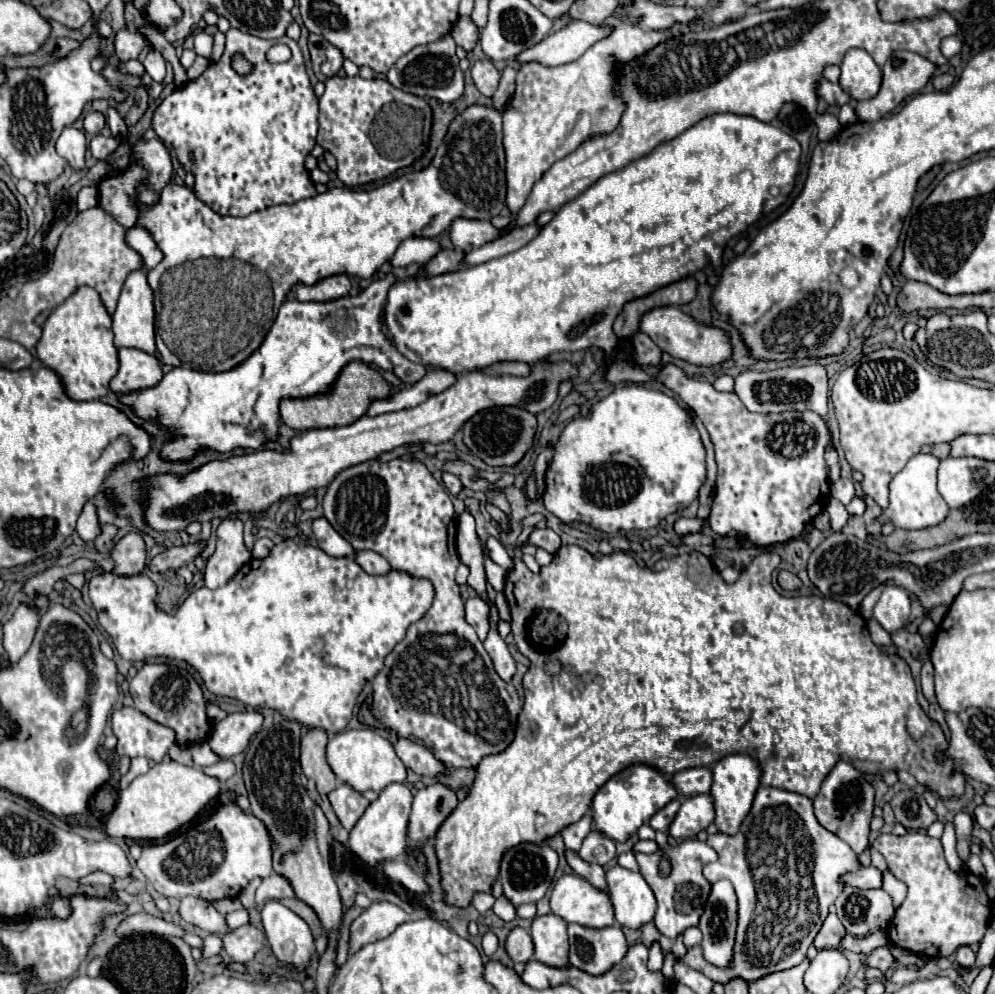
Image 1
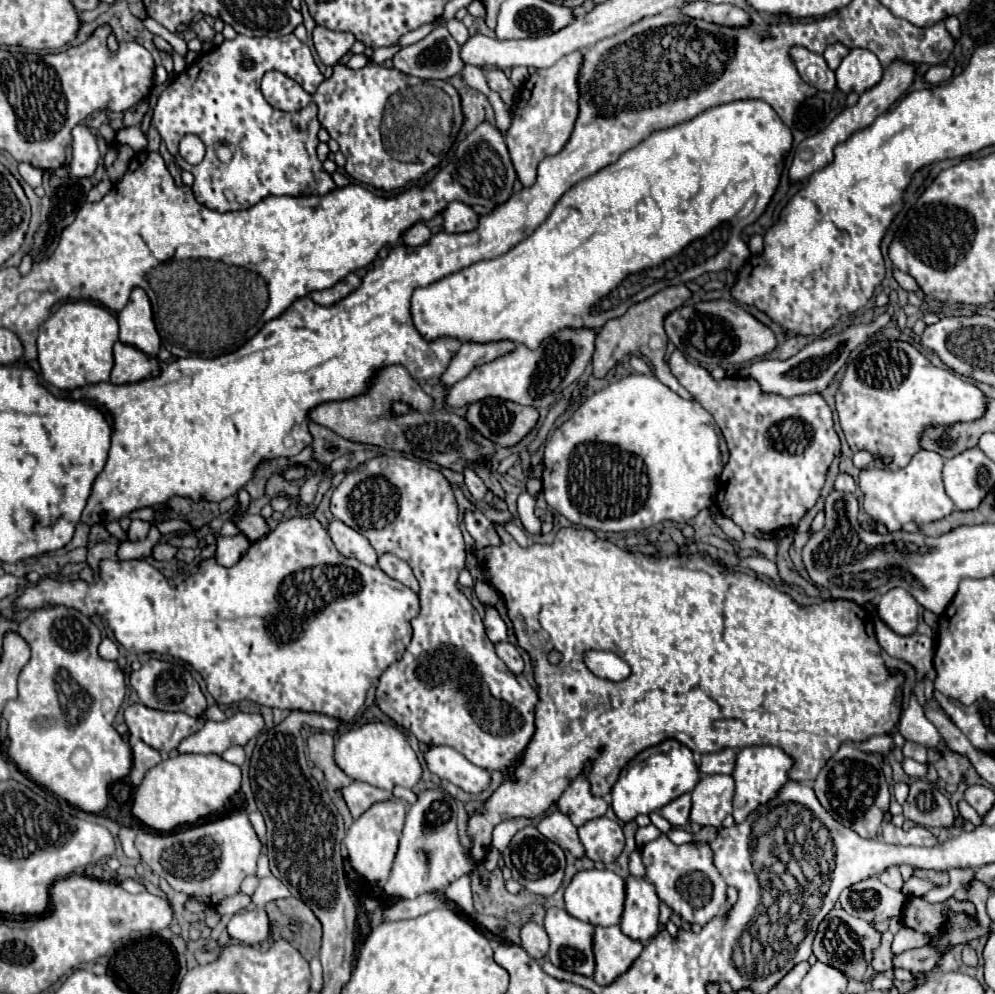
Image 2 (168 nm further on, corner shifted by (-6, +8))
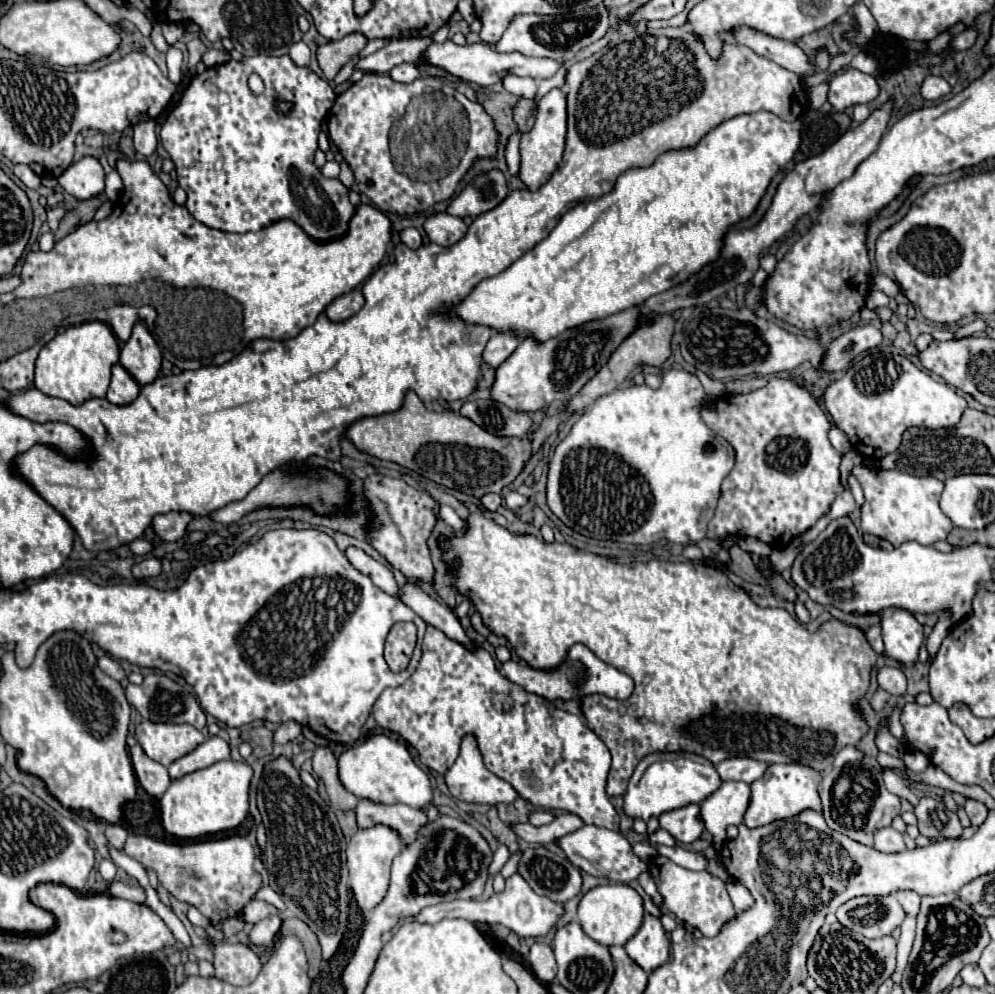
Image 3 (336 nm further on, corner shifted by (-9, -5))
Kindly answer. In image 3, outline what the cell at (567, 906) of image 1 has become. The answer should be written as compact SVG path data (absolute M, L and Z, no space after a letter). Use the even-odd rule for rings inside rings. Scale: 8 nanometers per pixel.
M624 883L592 887L578 903L578 921L584 929L584 933L606 947L624 945L638 931L642 917L644 917L642 897Z

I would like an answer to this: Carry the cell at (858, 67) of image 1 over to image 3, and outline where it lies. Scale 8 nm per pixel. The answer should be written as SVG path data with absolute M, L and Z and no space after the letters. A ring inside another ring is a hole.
M844 69L832 79L828 101L836 111L844 111L846 107L874 101L878 93L880 93L880 87L874 75L866 75L856 69Z

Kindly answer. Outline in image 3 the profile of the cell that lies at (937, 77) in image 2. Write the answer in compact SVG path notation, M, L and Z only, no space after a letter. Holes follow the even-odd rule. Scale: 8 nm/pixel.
M930 75L930 77L924 79L924 83L920 87L920 93L922 93L924 99L936 101L936 99L940 99L940 97L944 97L944 95L950 93L950 85L948 85L948 81L944 77Z

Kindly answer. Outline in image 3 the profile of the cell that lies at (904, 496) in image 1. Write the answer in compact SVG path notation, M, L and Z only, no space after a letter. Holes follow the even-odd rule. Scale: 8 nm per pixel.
M854 467L852 469L854 477L860 481L864 489L864 505L862 505L862 531L882 537L890 541L894 547L902 545L904 541L916 541L920 545L932 545L934 541L946 539L946 535L952 531L952 521L942 513L938 501L944 489L944 483L936 477L916 477L908 473L898 473L898 471L884 471L884 469L868 469L868 467Z

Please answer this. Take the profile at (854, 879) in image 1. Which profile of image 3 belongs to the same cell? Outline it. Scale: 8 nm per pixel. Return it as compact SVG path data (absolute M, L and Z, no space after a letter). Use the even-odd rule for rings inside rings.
M896 891L896 899L908 915L914 915L914 917L918 915L918 909L920 909L920 895L918 893L914 893L914 891Z

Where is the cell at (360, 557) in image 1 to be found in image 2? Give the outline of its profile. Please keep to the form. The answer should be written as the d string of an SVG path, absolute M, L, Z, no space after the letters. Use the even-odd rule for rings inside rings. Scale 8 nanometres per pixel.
M383 554L383 556L379 556L379 568L381 568L389 578L393 578L393 580L409 586L415 594L419 594L419 582L415 580L409 564L403 562L401 558L397 558L397 556L393 556L393 554Z

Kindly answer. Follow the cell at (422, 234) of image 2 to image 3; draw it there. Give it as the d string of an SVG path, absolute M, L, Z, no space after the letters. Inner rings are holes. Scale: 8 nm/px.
M404 229L404 231L400 231L400 239L410 249L418 249L422 245L422 235L416 229Z

